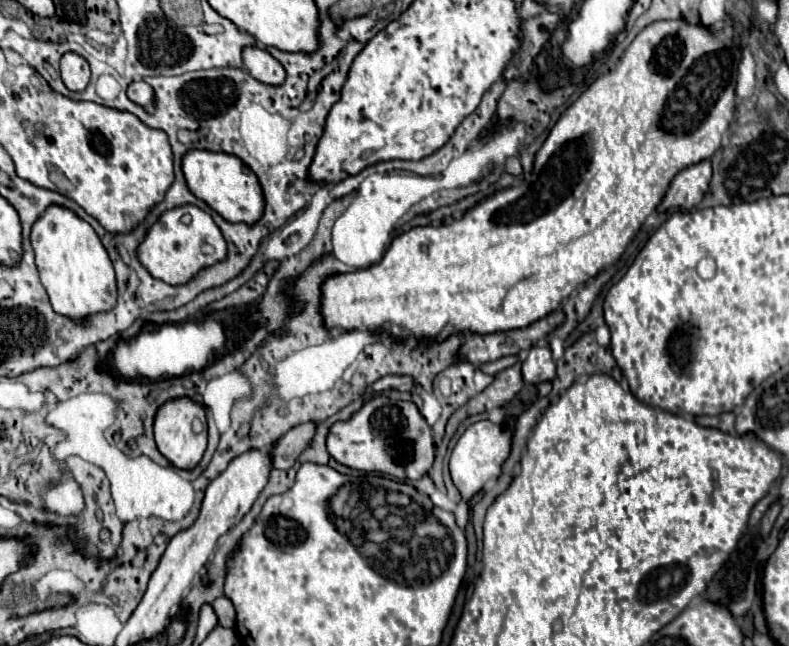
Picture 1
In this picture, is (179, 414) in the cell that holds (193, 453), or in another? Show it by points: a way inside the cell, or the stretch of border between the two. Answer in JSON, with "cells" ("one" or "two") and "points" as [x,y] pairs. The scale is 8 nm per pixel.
{"cells":"one","points":[[187,434]]}

